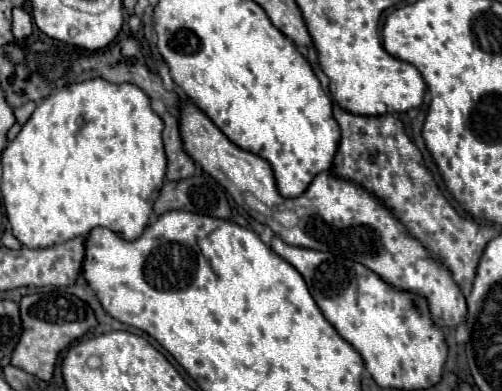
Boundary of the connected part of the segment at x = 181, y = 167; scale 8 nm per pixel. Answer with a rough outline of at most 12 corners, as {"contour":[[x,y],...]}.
{"contour":[[165,113],[163,143],[167,181],[195,173],[195,163],[183,147],[179,119]]}

